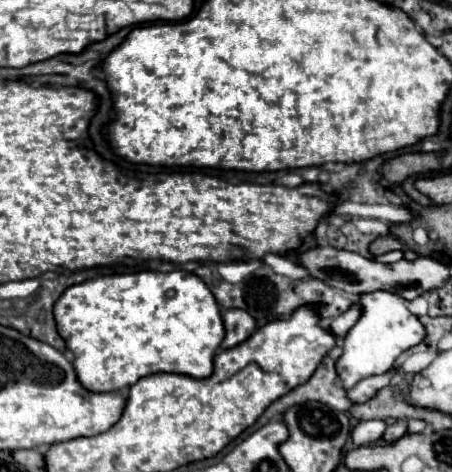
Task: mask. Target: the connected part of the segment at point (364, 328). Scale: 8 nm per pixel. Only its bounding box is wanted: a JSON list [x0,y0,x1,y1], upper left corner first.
[335,291,427,389]

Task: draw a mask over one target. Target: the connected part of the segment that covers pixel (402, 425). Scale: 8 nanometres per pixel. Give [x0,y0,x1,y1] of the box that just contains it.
[383,419,407,441]

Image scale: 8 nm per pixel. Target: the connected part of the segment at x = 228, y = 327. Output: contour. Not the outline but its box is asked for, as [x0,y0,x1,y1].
[221,309,255,349]

